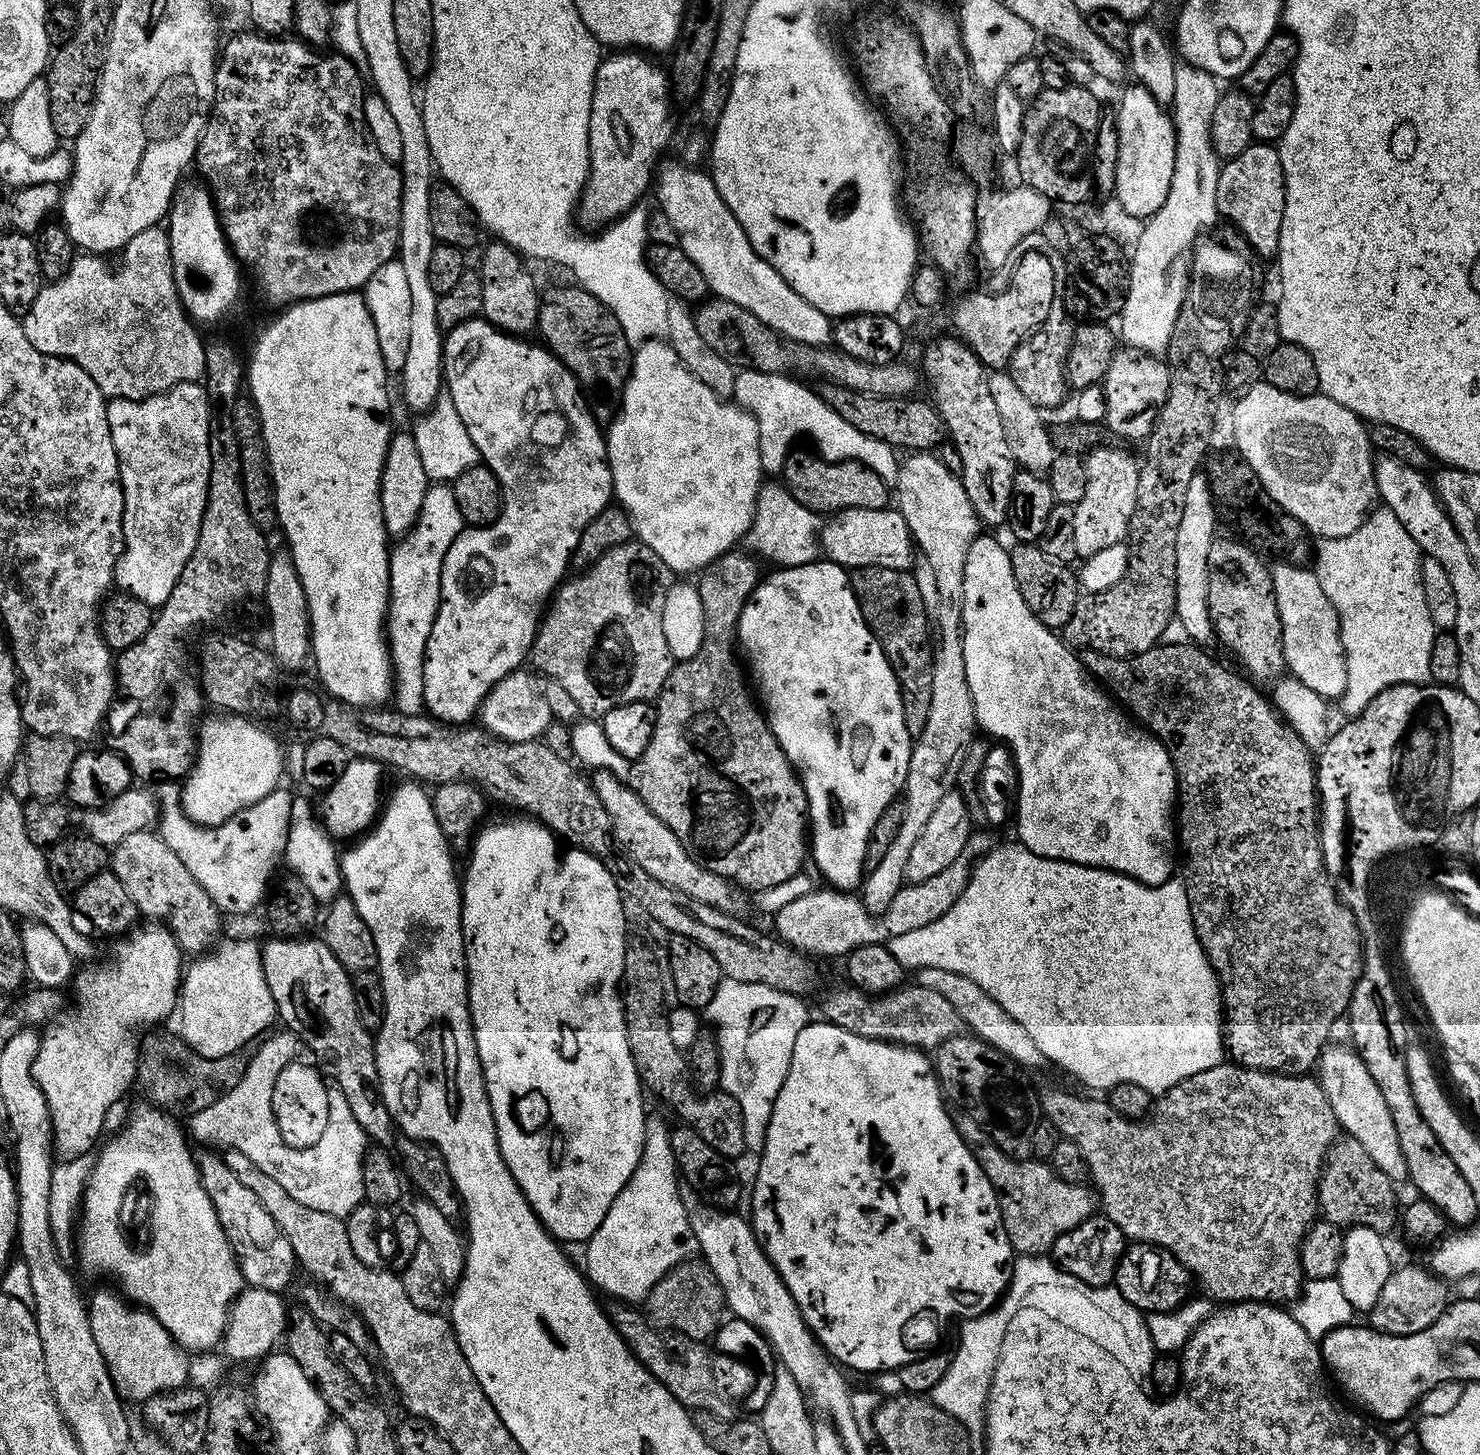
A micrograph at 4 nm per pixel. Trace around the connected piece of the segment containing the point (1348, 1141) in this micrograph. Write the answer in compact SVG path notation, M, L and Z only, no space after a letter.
M1351 1138L1337 1139L1328 1151L1327 1161L1320 1174L1318 1185L1318 1208L1323 1219L1330 1224L1372 1228L1375 1232L1388 1234L1398 1224L1398 1204L1393 1181L1378 1166L1374 1166L1370 1154Z

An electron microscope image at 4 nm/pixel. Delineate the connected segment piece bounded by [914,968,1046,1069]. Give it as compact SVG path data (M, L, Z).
M937 968L919 969L915 973L914 980L915 983L924 986L926 990L934 990L935 993L942 994L942 998L946 998L946 1002L950 1002L950 1006L954 1006L954 1010L962 1018L964 1028L971 1035L978 1036L986 1041L991 1048L996 1048L1003 1056L1007 1056L1013 1064L1021 1069L1045 1067L1046 1061L1044 1056L1038 1050L1038 1046L1034 1046L1034 1041L1030 1039L1030 1034L1026 1034L1026 1030L1022 1030L1022 1026L1018 1026L1018 1022L1014 1022L1014 1018L1010 1018L1005 1014L980 989L978 982L974 982L968 976L963 976L957 972L938 970Z

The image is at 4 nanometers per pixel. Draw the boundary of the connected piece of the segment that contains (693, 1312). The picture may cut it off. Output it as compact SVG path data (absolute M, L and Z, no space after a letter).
M689 1258L677 1268L672 1268L660 1281L652 1287L648 1299L643 1301L642 1315L653 1328L661 1332L675 1332L677 1336L685 1336L697 1342L708 1342L716 1335L726 1316L726 1305L722 1286L718 1286L718 1278L710 1270L710 1266L700 1258Z

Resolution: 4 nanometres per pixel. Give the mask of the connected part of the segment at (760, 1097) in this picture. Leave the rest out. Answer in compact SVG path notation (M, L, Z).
M721 979L714 998L702 1010L713 1024L717 1050L720 1052L719 1087L738 1102L742 1110L744 1128L748 1132L747 1151L764 1151L766 1126L774 1110L774 1098L786 1082L794 1042L798 1034L810 1023L805 1001L798 996L771 989L770 986Z

